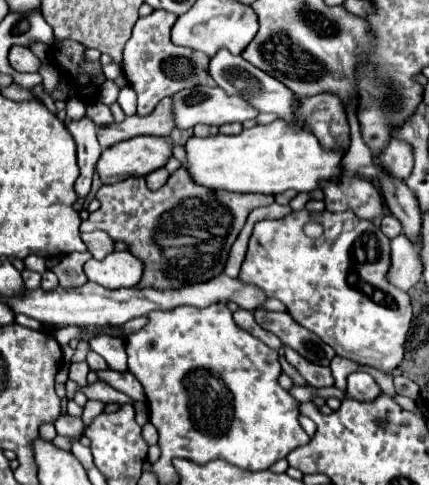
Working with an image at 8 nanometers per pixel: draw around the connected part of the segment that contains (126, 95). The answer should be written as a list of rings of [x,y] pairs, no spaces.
[[[124,86],[120,90],[120,96],[118,96],[118,104],[122,106],[124,114],[136,114],[136,92],[130,88],[130,86]]]

